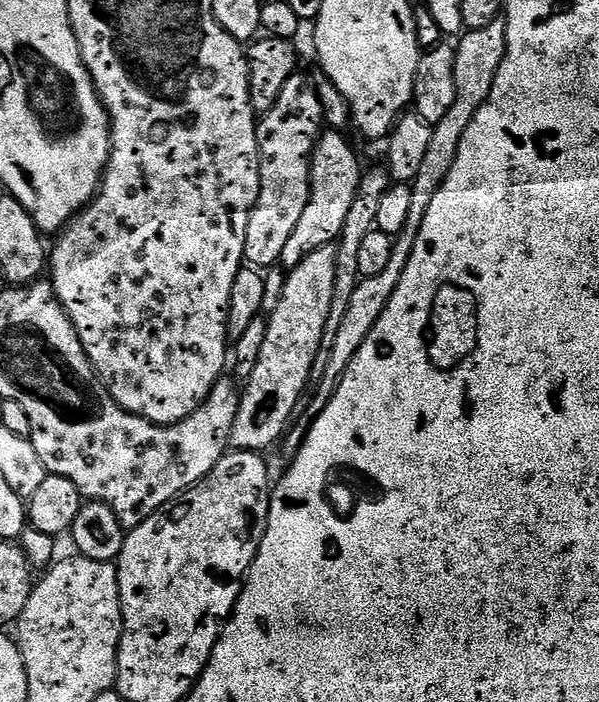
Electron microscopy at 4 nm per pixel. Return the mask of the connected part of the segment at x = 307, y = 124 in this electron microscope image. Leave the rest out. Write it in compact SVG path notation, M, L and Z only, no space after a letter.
M293 74L282 86L278 102L259 117L256 126L258 154L260 155L260 193L246 226L244 259L257 270L267 270L280 264L280 255L286 247L294 226L306 210L310 198L308 167L312 161L312 147L325 127L324 107L317 102L316 93L307 75Z

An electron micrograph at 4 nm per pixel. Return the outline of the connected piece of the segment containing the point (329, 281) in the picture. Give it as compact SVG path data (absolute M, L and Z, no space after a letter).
M333 243L319 247L285 275L282 297L267 317L266 337L258 362L247 376L241 393L238 417L231 432L235 449L266 452L287 433L308 380L313 377L313 364L334 296L338 252Z

